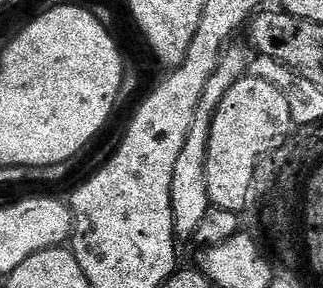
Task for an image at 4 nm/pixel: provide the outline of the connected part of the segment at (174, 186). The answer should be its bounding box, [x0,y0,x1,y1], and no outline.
[171,44,251,239]

